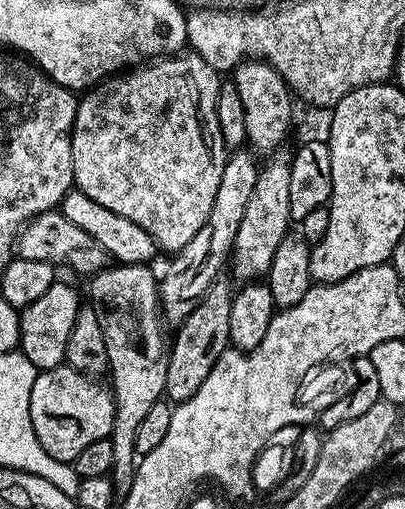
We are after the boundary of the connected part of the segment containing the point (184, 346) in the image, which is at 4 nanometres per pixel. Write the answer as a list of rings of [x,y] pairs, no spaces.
[[[225,280],[212,283],[210,290],[188,312],[183,322],[177,323],[172,341],[169,343],[170,359],[168,360],[168,380],[165,397],[177,404],[196,396],[200,384],[208,380],[208,372],[220,360],[220,356],[231,345],[228,332],[228,315],[232,313],[232,286]]]

